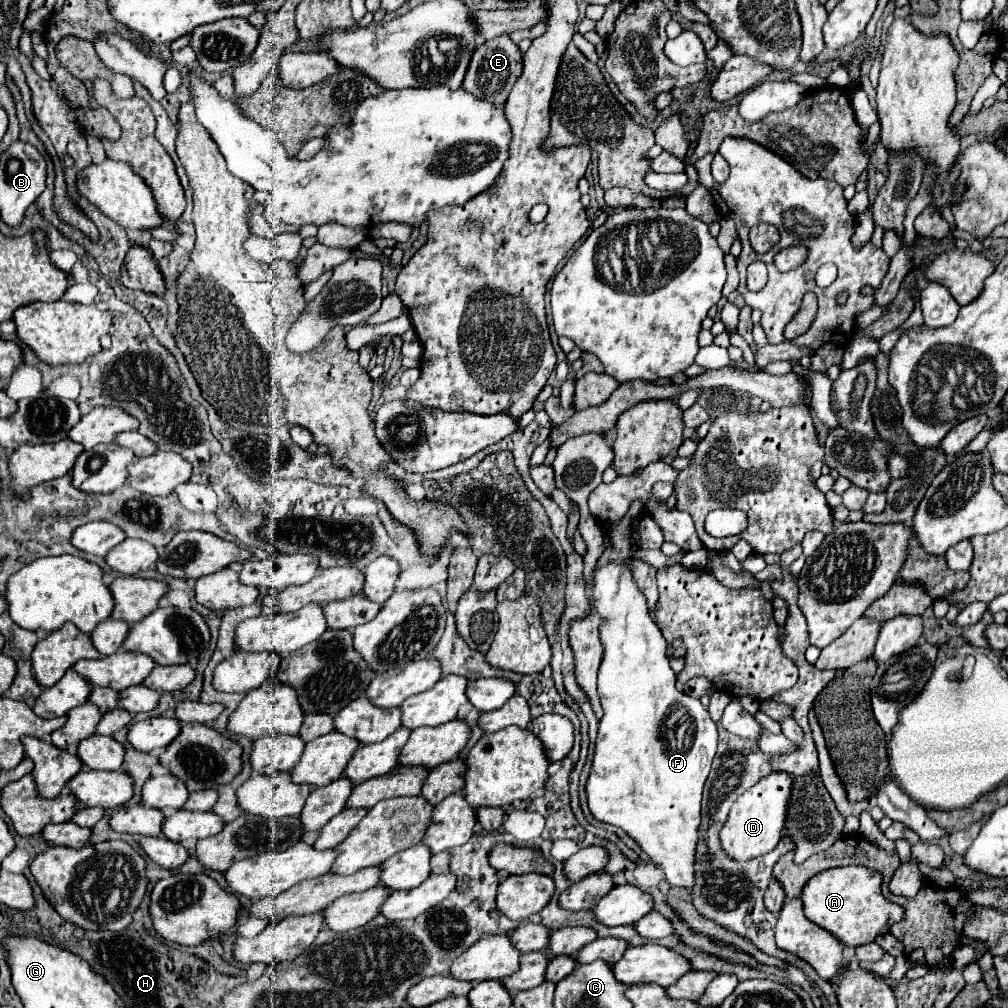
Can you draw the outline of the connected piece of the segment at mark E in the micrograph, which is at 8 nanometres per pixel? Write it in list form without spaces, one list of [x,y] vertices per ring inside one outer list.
[[[496,36],[492,40],[486,40],[484,44],[480,44],[478,52],[474,52],[462,88],[466,88],[468,92],[472,92],[474,96],[478,96],[482,100],[490,100],[492,104],[504,104],[514,82],[520,78],[520,74],[522,74],[520,48],[508,36]]]

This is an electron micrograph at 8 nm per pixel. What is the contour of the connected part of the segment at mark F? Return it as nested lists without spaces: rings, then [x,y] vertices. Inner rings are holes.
[[[616,562],[594,568],[590,594],[590,604],[602,618],[600,640],[604,648],[602,664],[598,670],[598,694],[602,700],[604,716],[600,720],[596,738],[594,766],[586,784],[590,812],[600,822],[608,822],[626,830],[650,856],[650,860],[664,870],[672,886],[690,890],[690,884],[694,882],[692,864],[698,840],[702,786],[708,778],[710,764],[716,754],[716,722],[710,718],[708,710],[700,704],[698,698],[692,698],[690,694],[676,688],[676,678],[666,654],[668,642],[650,618],[646,598],[640,592],[630,568]],[[658,714],[666,716],[658,722]],[[668,732],[674,738],[672,742],[668,740]]]

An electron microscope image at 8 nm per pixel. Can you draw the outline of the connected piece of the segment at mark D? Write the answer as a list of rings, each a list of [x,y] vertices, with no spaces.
[[[772,772],[756,786],[746,790],[730,808],[728,820],[720,832],[722,848],[728,856],[734,856],[734,860],[750,860],[754,856],[770,852],[782,838],[782,830],[788,816],[790,796],[794,788],[794,776],[786,772]]]

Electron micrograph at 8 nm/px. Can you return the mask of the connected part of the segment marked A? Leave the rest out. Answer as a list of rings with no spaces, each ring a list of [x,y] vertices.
[[[842,866],[820,872],[802,890],[802,902],[808,920],[854,948],[872,942],[878,934],[886,934],[892,924],[904,918],[904,908],[884,898],[882,874],[864,866]]]

